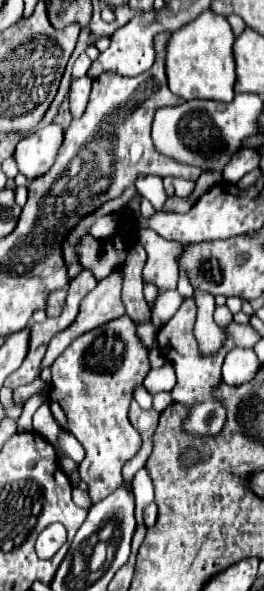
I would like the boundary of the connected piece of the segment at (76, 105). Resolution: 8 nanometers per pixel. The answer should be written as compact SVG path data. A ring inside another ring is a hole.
M80 77L72 83L72 89L70 89L70 113L74 119L78 119L86 105L88 105L88 97L90 97L90 85L92 85L92 79L88 77Z

